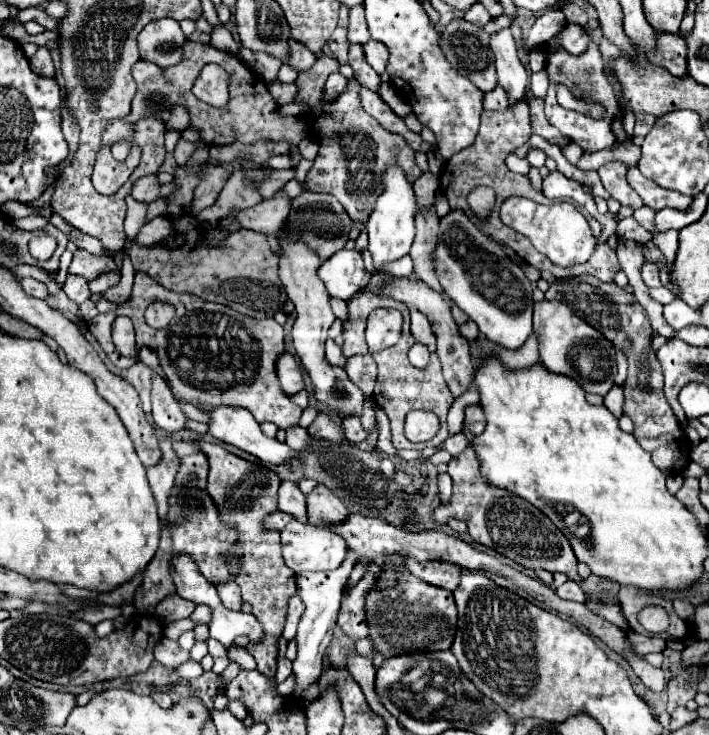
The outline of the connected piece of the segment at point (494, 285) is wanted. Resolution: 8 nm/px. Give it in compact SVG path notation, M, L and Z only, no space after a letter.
M451 209L439 219L439 241L433 251L433 267L447 297L479 325L481 335L505 349L517 349L525 343L533 331L531 283L523 269L507 257L503 243L485 235L465 211Z

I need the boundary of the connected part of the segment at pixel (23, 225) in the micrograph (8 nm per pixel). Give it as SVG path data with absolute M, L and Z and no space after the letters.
M33 215L33 217L23 217L23 219L15 219L15 227L19 229L27 229L27 231L37 231L37 229L45 229L47 227L47 219L41 215Z

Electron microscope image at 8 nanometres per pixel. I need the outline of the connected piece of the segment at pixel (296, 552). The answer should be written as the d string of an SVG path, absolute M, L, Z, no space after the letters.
M291 521L281 531L281 543L283 559L295 573L335 569L347 551L347 543L331 529L301 521Z

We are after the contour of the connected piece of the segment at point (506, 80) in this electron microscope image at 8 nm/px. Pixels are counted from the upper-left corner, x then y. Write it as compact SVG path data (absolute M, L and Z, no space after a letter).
M501 29L489 35L489 45L495 55L497 65L497 81L509 95L509 103L517 103L525 97L525 89L529 85L527 67L517 57L517 45L509 29Z

